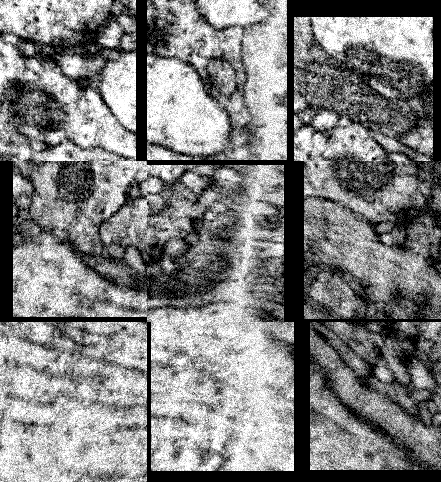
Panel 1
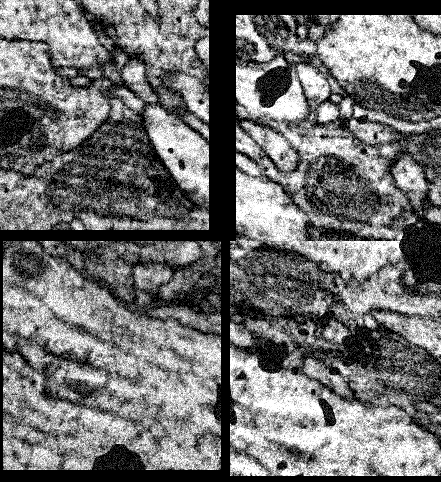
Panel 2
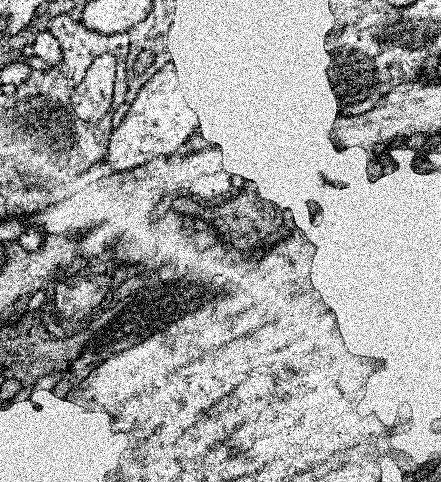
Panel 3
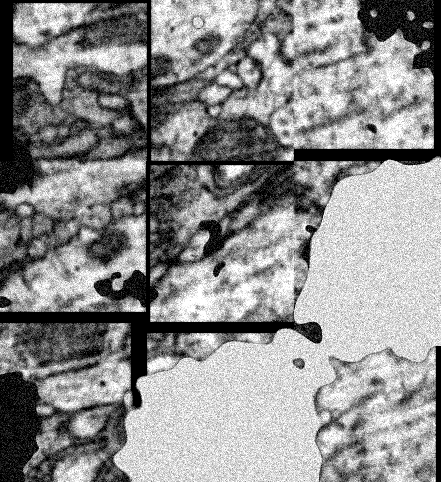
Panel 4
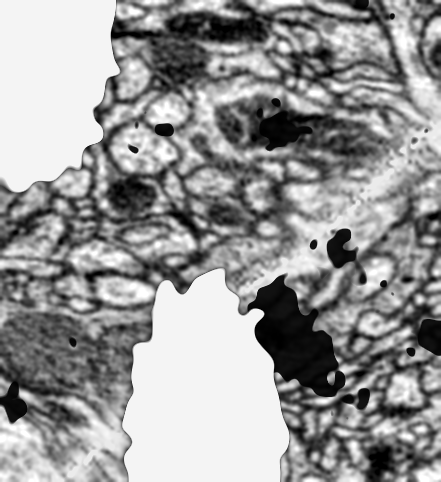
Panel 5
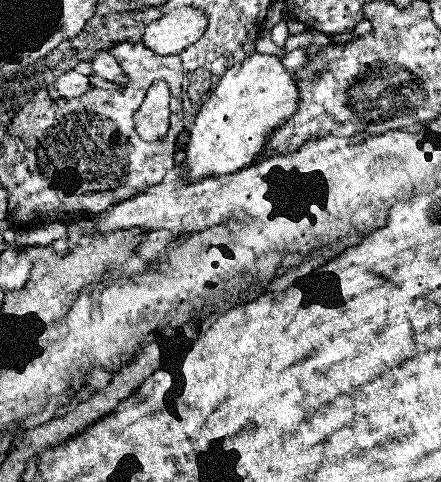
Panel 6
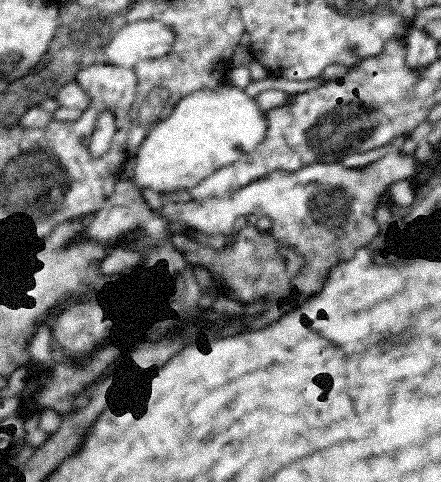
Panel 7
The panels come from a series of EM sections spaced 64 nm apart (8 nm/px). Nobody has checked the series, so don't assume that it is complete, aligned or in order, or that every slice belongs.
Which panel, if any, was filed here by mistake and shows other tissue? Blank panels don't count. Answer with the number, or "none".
5

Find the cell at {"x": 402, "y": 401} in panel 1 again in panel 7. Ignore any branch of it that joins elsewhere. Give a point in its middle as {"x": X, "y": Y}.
{"x": 37, "y": 438}

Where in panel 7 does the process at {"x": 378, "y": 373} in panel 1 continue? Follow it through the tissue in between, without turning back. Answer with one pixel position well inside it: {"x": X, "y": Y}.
{"x": 50, "y": 421}

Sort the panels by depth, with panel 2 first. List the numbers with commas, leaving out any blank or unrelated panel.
2, 4, 3, 6, 7, 1

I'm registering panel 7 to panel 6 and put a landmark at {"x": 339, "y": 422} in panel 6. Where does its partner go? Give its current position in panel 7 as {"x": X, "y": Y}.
{"x": 286, "y": 436}

